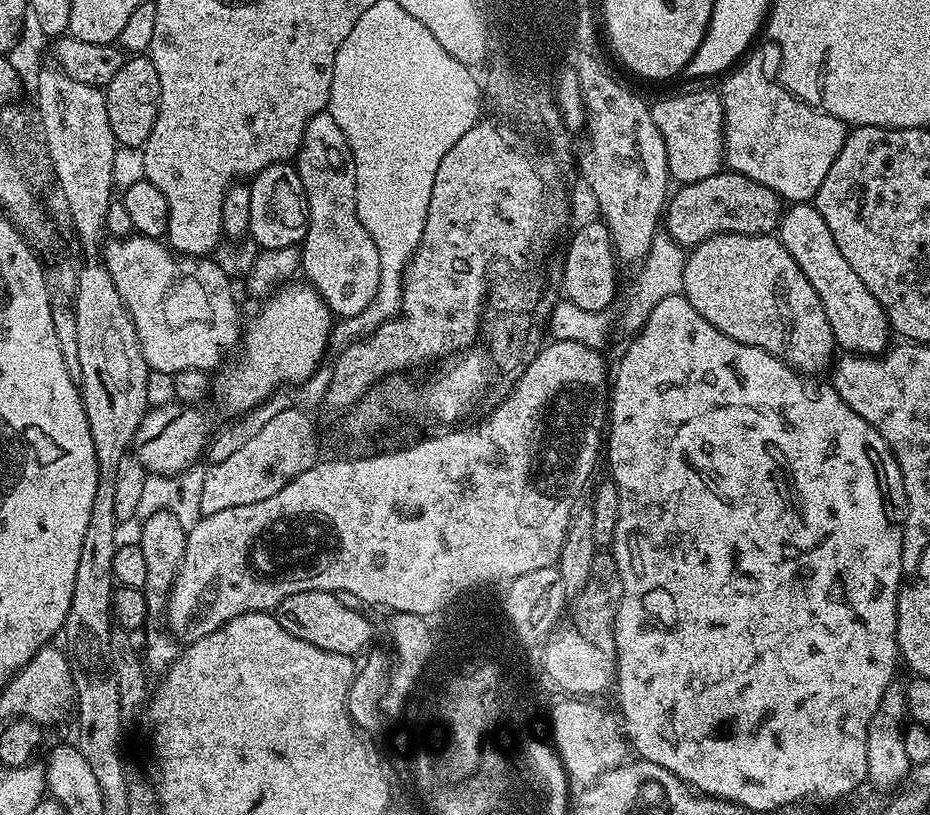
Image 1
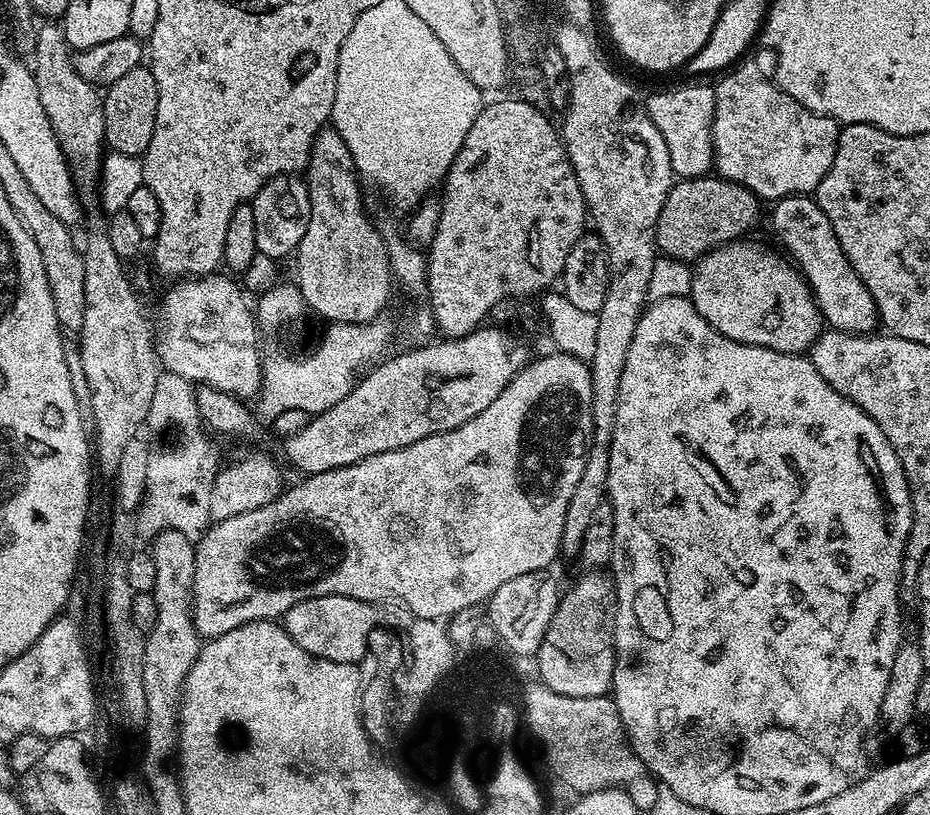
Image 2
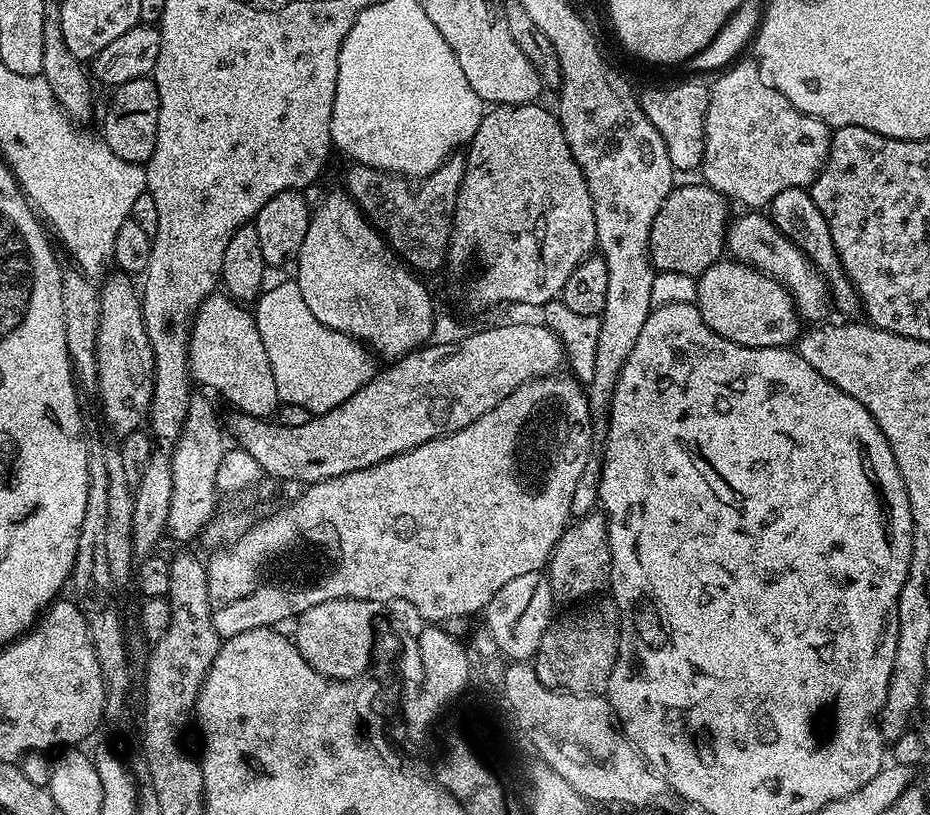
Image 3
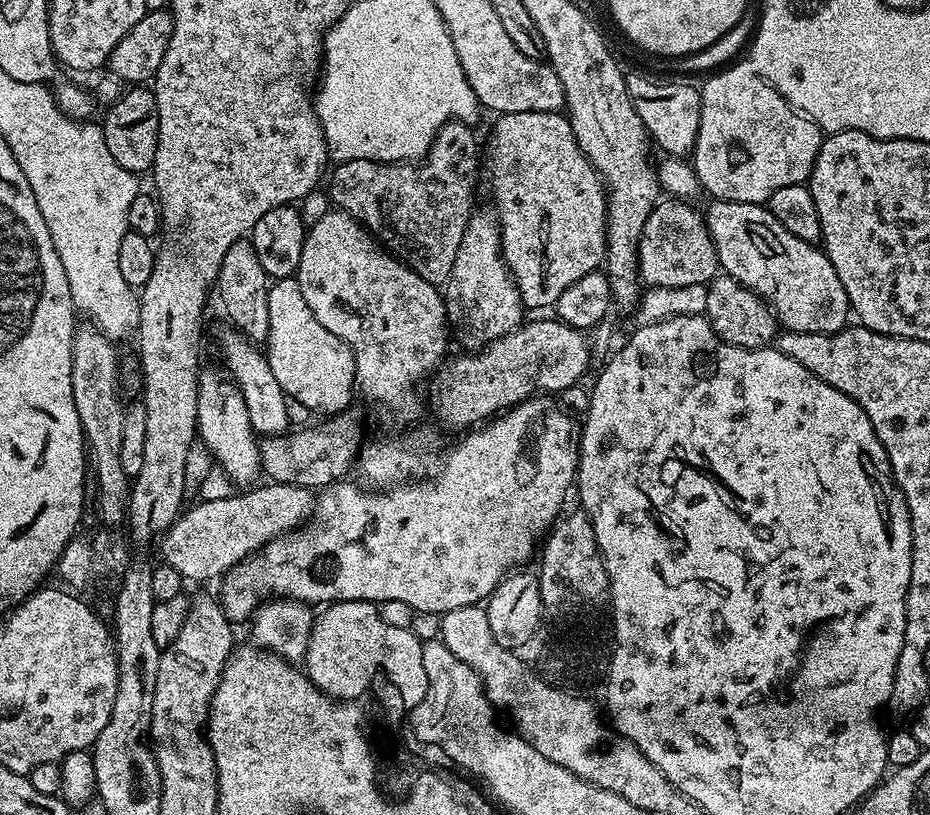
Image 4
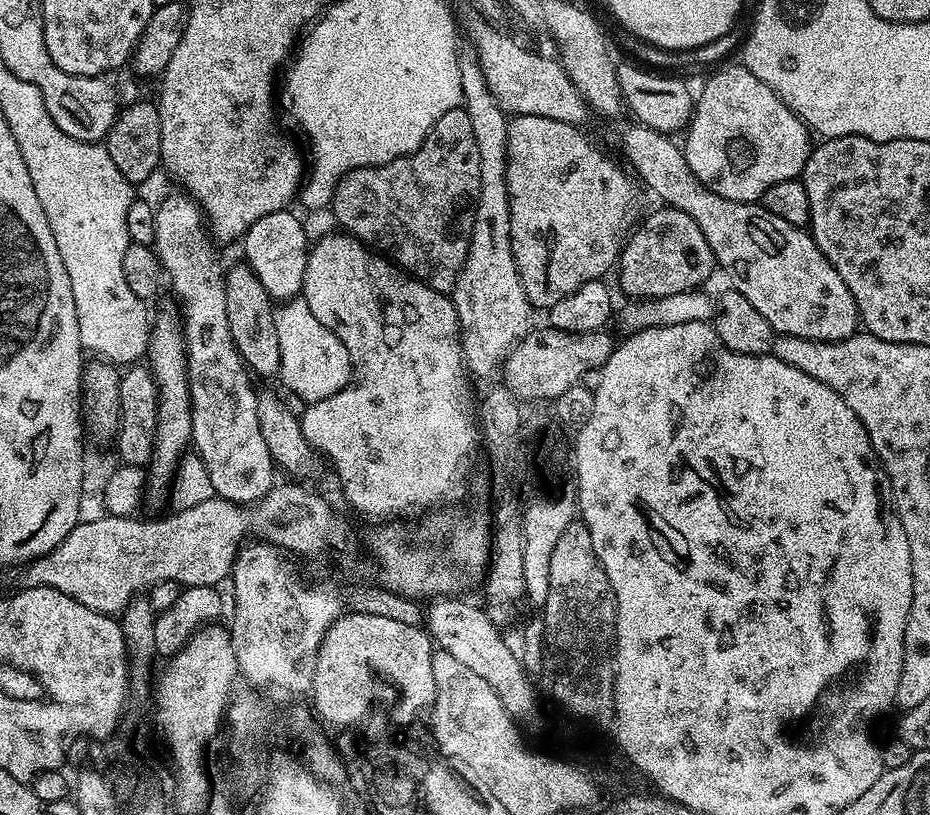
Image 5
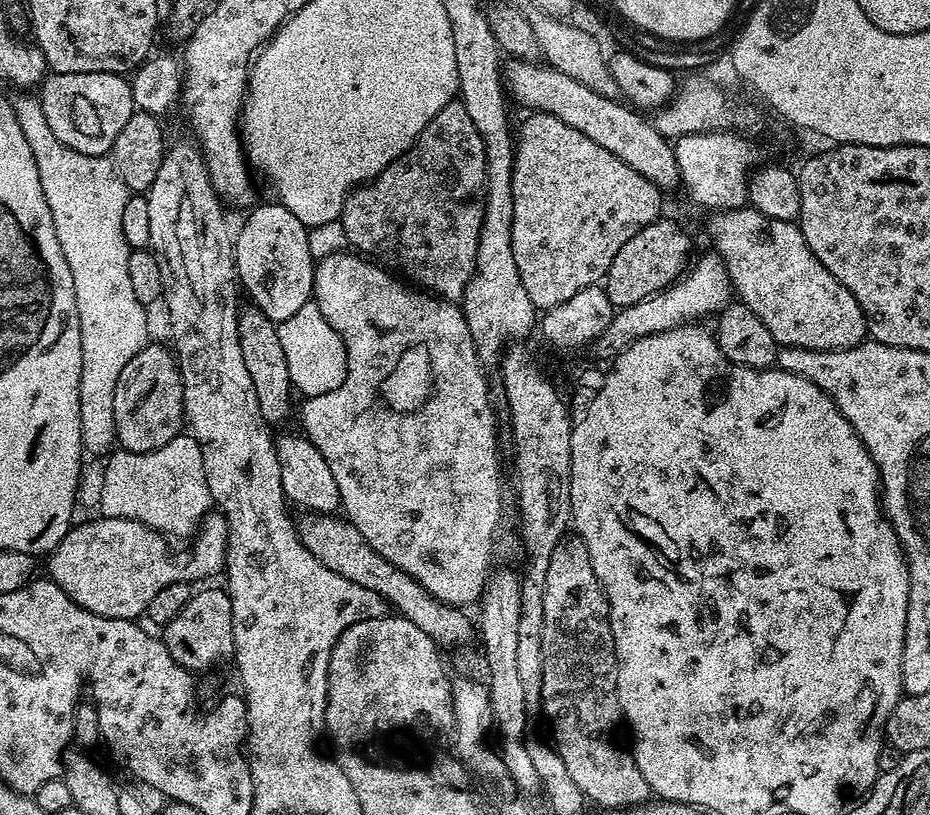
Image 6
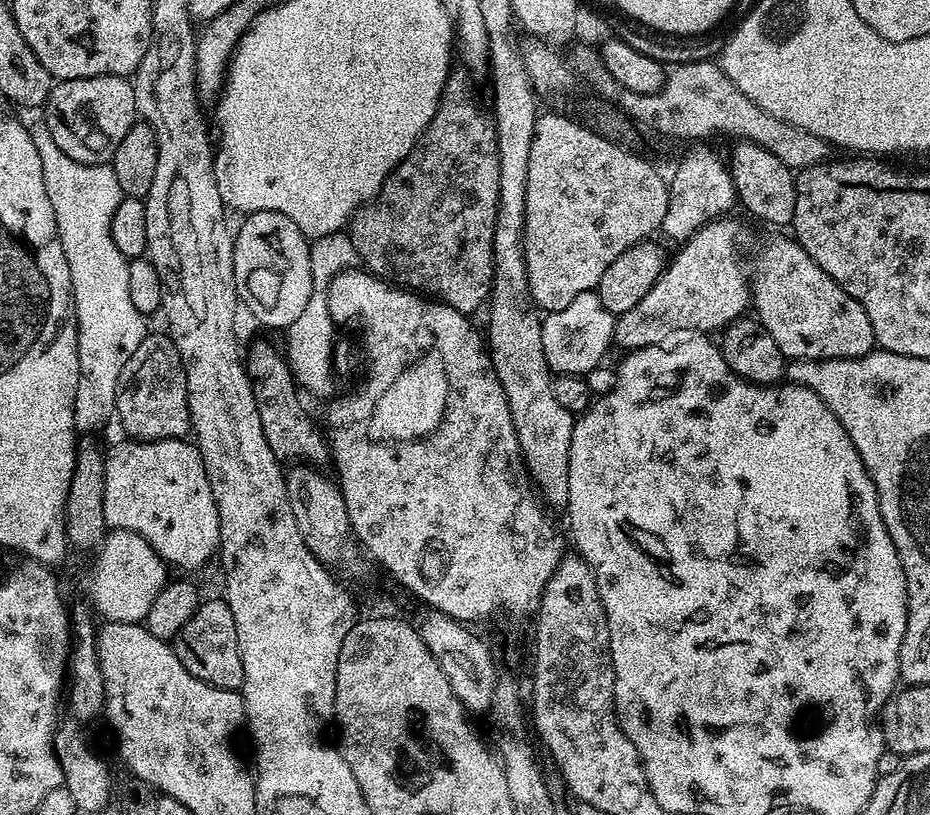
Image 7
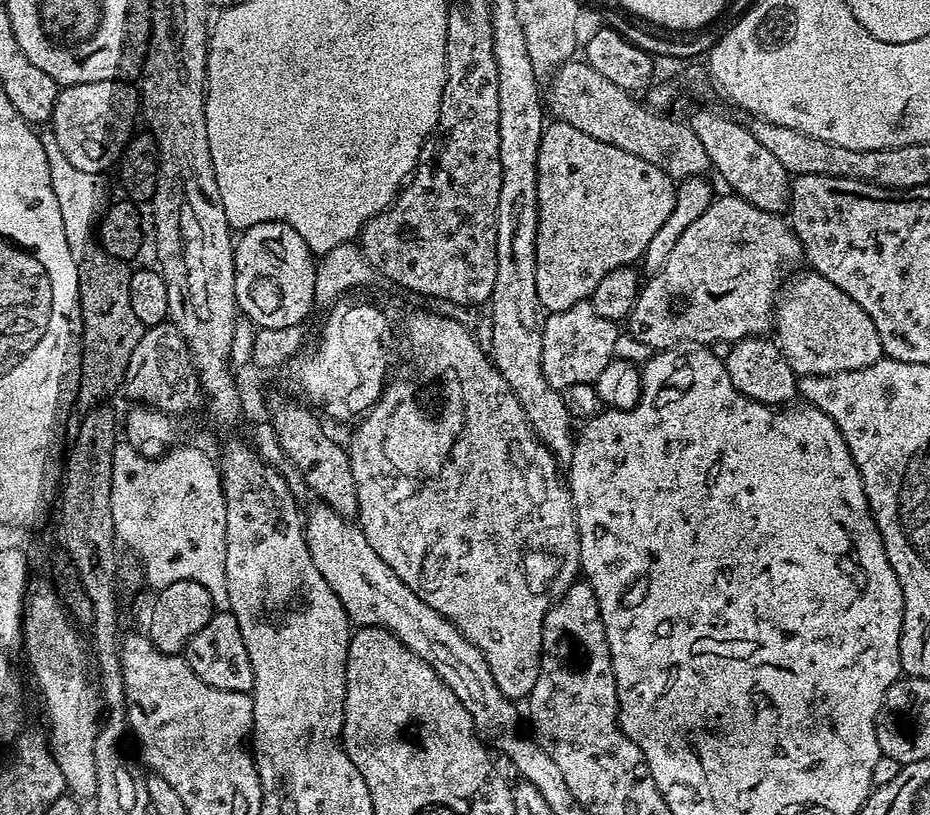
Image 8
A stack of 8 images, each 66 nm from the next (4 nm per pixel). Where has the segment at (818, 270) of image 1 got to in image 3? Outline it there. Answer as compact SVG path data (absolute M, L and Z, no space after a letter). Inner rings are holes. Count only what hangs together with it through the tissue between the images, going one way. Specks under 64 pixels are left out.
M791 188L782 190L782 194L774 194L770 205L770 219L774 226L778 226L778 230L782 230L782 234L786 234L786 238L790 238L790 242L794 242L807 254L813 266L827 280L835 311L852 312L855 308L857 311L861 307L860 296L844 273L838 250L834 246L834 238L830 238L830 226L826 226L826 218L822 218L822 210L818 210L811 191L808 188Z

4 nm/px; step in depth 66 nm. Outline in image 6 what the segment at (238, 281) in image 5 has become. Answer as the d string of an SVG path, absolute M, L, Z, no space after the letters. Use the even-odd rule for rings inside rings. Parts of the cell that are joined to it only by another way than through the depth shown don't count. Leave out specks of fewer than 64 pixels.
M255 306L241 311L238 316L238 342L242 346L242 362L246 362L246 370L250 374L250 382L254 382L254 394L258 398L258 406L262 410L262 418L270 425L280 424L288 415L293 415L292 394L294 387L287 370L285 351L279 342L277 321L266 318L262 310Z

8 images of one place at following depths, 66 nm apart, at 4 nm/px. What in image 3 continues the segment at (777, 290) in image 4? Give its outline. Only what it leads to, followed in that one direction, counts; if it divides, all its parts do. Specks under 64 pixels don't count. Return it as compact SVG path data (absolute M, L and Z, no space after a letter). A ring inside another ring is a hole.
M748 210L745 216L731 221L728 226L727 251L731 259L739 260L741 264L748 264L760 272L771 276L773 280L785 288L796 303L796 310L808 322L824 322L829 319L828 308L833 307L832 293L828 290L828 282L822 273L813 266L807 254L803 252L763 211Z

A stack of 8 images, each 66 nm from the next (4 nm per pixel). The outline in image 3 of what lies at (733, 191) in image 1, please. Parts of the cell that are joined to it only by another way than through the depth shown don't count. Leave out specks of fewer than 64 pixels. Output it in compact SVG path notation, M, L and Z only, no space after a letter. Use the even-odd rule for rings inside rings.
M684 184L673 187L672 193L662 202L662 210L650 226L650 246L648 253L652 267L657 273L673 272L699 278L714 262L718 262L726 252L728 239L728 216L730 201L710 185Z

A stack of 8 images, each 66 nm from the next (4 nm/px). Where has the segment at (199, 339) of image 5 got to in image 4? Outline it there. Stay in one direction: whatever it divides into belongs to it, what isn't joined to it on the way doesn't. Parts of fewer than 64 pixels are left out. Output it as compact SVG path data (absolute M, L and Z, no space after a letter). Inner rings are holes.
M217 368L200 373L196 430L211 459L225 472L233 485L244 486L250 482L248 480L260 476L262 472L258 436L252 431L250 414L246 414L246 402L240 393L239 384Z

